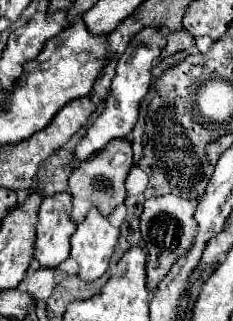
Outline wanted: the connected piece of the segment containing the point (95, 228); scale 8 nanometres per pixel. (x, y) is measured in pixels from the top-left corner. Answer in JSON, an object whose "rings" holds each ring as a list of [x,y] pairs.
{"rings":[[[91,208],[71,236],[71,258],[79,264],[83,280],[97,280],[109,266],[113,248],[121,230],[109,222],[97,208]]]}

